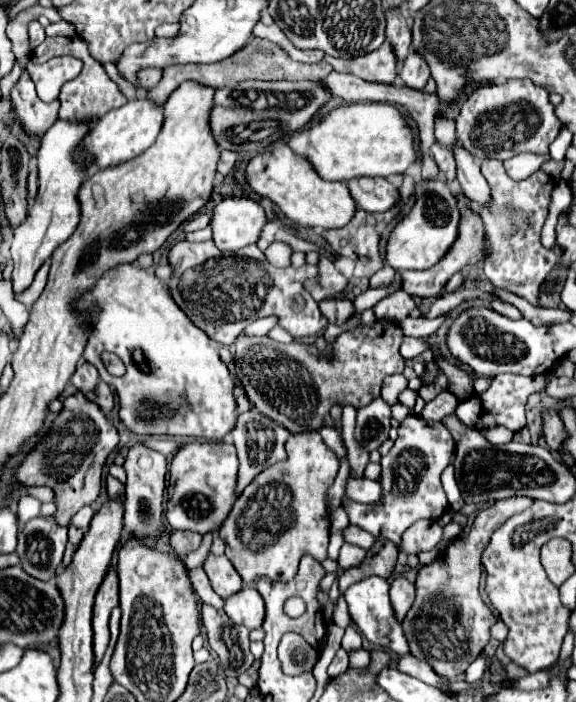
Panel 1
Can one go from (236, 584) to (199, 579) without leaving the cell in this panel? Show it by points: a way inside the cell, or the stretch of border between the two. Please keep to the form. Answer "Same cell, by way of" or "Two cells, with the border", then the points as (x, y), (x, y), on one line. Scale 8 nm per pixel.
Two cells, with the border (202, 567), (205, 569), (205, 572), (209, 577), (213, 590), (215, 590), (215, 592), (225, 601)

